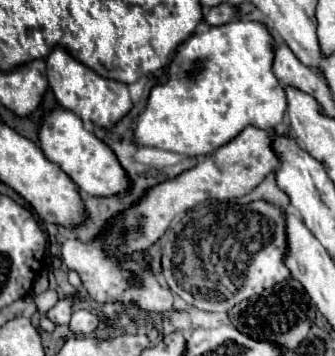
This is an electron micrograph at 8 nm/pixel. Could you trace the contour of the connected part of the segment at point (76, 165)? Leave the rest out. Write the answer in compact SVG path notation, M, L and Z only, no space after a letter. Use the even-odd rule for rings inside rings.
M64 107L46 113L38 127L38 141L44 155L56 163L78 185L80 191L96 197L108 197L126 189L126 173L122 173L118 159L114 153L110 153L110 147L106 143L84 129L82 119L76 113Z

